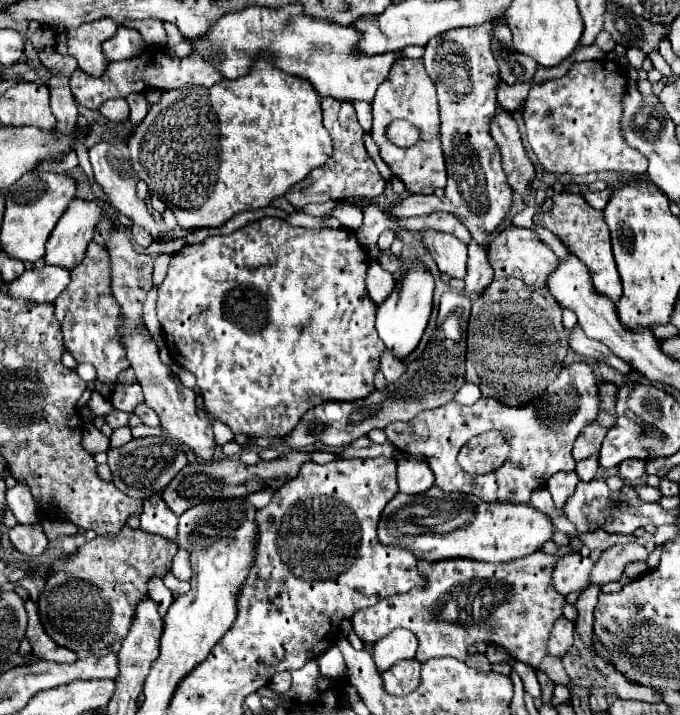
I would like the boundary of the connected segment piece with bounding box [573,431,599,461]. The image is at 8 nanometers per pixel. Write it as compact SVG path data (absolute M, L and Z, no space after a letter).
M583 431L579 437L577 437L577 441L575 441L575 447L573 447L573 457L575 457L575 461L581 461L581 459L587 459L587 457L591 457L591 455L597 455L599 453L599 445L589 445L587 439L589 437L589 433L587 431Z

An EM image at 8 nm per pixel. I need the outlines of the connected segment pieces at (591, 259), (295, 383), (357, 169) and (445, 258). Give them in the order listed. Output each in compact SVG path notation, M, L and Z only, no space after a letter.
M559 193L559 195L553 197L553 207L549 211L535 213L533 223L553 231L565 243L565 247L587 265L593 289L597 289L601 295L609 297L611 301L619 301L619 297L623 293L621 291L621 279L619 279L619 273L617 273L617 267L615 267L610 231L607 229L607 223L603 221L603 213L595 211L583 199L583 195Z
M263 217L255 223L245 225L243 229L237 229L231 235L207 237L203 243L185 245L179 253L171 255L167 277L159 285L157 317L161 321L165 343L171 351L171 357L197 377L197 387L201 389L201 395L205 399L205 411L221 419L237 435L241 433L247 437L285 437L295 429L303 413L315 405L327 401L357 401L371 395L375 391L375 373L379 371L379 359L385 351L385 345L375 329L377 303L369 297L365 289L367 269L369 255L357 241L355 231L347 227L323 231L291 227L287 221L279 217Z
M325 97L321 101L321 109L323 109L323 125L333 139L333 155L321 169L313 169L303 181L293 185L287 191L285 199L293 207L301 209L307 203L325 203L329 199L359 201L359 199L373 199L373 197L381 195L385 189L385 179L381 177L373 159L365 151L363 129L357 121L353 105L345 103L345 101L337 101L333 97Z
M433 229L421 231L421 239L429 255L435 259L441 273L463 279L467 273L467 245L457 241L451 233L435 233Z

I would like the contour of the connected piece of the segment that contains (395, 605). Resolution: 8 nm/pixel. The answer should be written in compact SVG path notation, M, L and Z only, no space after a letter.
M563 545L553 555L537 551L537 553L529 553L529 555L521 557L521 559L499 563L499 565L469 561L469 559L449 559L449 561L435 561L435 563L419 561L417 567L419 567L421 577L425 577L425 587L411 589L411 593L405 593L405 595L385 597L377 605L357 611L353 615L355 633L359 635L361 641L375 643L381 637L389 635L393 629L405 627L405 629L413 631L419 639L419 647L417 647L417 655L415 655L415 659L419 663L433 659L433 657L455 657L459 661L465 661L469 655L469 649L473 645L495 643L495 645L505 647L513 659L523 661L531 667L537 667L543 661L543 657L549 655L549 651L547 651L549 633L551 633L555 621L561 617L561 609L565 603L565 597L553 589L551 571L553 571L555 561L559 561L561 557L565 557L569 553L575 553L573 545L567 545L567 547Z

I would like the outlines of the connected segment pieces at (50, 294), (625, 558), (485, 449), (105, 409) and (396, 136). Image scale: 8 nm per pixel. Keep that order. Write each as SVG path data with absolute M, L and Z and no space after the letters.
M43 267L31 273L23 273L7 287L15 299L27 299L33 303L53 303L55 297L69 285L69 271L63 267Z
M639 543L615 545L607 549L601 559L595 563L591 571L591 585L605 585L613 583L623 575L623 569L633 561L647 561L647 549Z
M489 431L469 439L459 451L459 465L467 473L481 475L499 469L509 453L509 443L503 433Z
M93 393L91 401L89 401L89 407L91 407L91 411L95 415L107 415L107 413L113 411L113 403L107 401L107 399L103 399L101 393Z
M395 121L395 123L389 125L387 135L399 147L409 147L409 145L415 145L417 143L419 129L415 125L409 125L409 123L403 123L403 121Z

